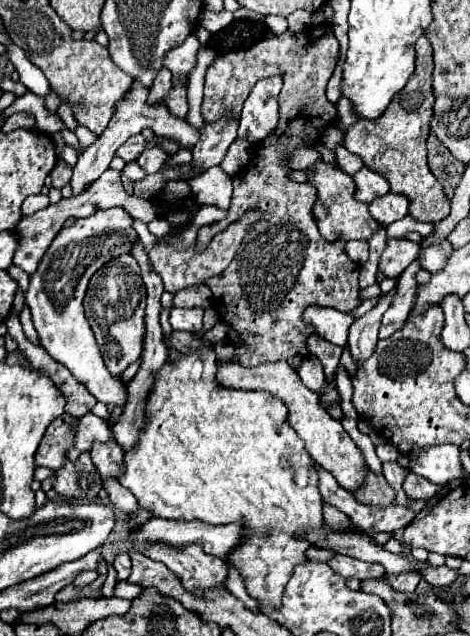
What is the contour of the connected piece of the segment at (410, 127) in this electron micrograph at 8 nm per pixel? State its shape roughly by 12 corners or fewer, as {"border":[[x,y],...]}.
{"border":[[426,36],[416,70],[378,122],[348,126],[344,146],[438,222],[450,200],[426,162],[434,62]]}

